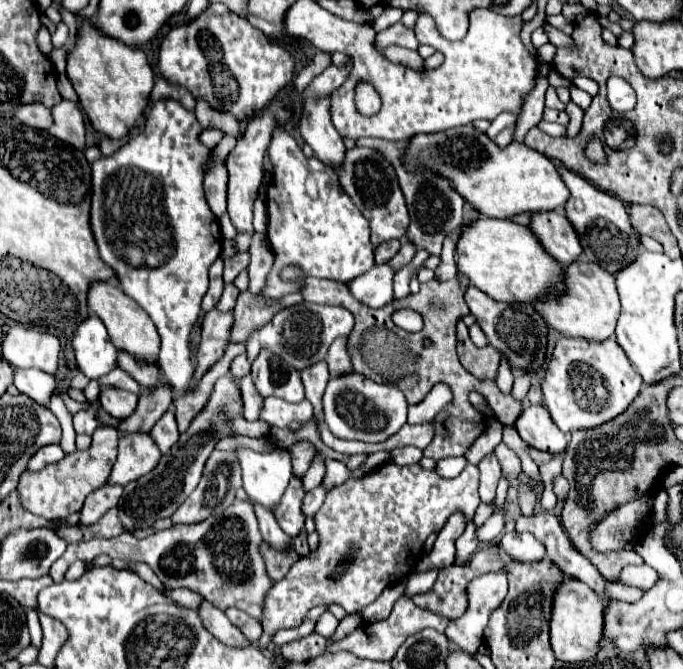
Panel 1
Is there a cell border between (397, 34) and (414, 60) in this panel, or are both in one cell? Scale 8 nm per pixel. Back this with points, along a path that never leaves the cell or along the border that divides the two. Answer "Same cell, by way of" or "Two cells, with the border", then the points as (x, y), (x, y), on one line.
Two cells, with the border (376, 48), (386, 49), (386, 47), (390, 45), (398, 45), (400, 47), (410, 49), (412, 51), (418, 50)

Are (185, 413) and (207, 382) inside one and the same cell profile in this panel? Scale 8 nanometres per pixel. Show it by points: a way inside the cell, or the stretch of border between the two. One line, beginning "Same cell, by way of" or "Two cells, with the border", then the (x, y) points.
Same cell, by way of (194, 401)

